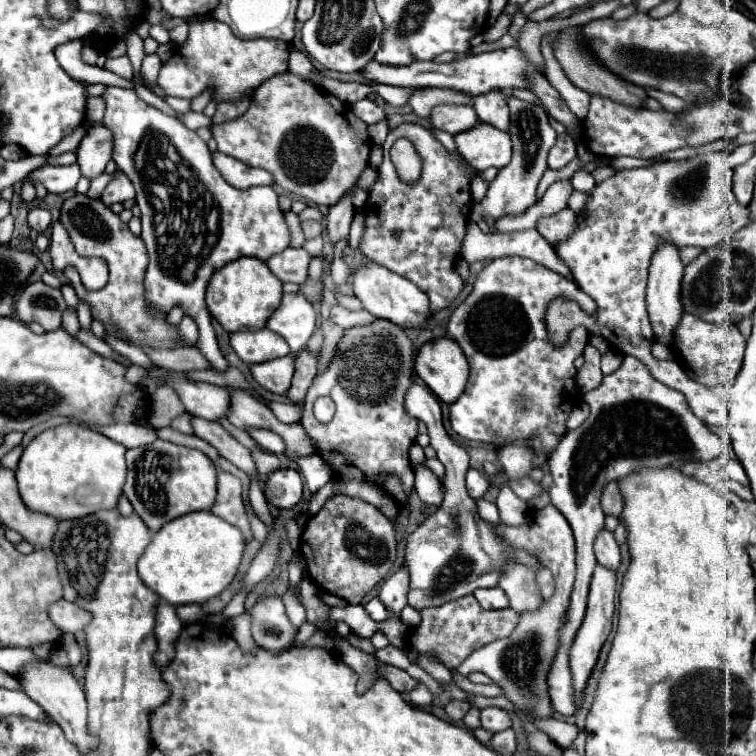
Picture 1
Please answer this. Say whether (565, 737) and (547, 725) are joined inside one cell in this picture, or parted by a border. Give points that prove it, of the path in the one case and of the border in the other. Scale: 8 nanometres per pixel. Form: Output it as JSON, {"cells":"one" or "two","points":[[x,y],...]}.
{"cells":"one","points":[[556,729]]}

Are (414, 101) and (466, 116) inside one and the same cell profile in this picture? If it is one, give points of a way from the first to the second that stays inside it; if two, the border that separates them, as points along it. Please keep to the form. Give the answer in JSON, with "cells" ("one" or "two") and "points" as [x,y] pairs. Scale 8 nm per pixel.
{"cells":"two","points":[[429,118],[432,109],[434,109],[434,107],[437,107],[438,105],[443,105],[446,103],[473,104]]}

